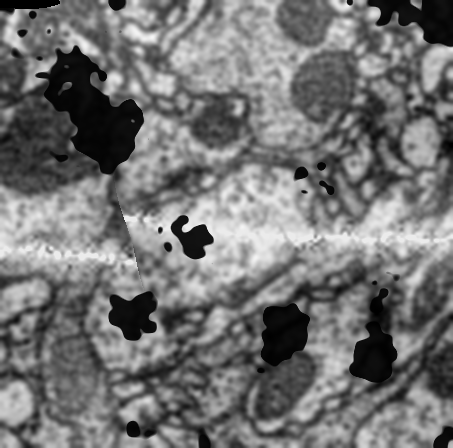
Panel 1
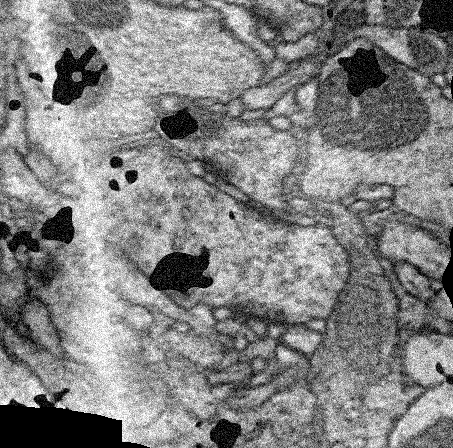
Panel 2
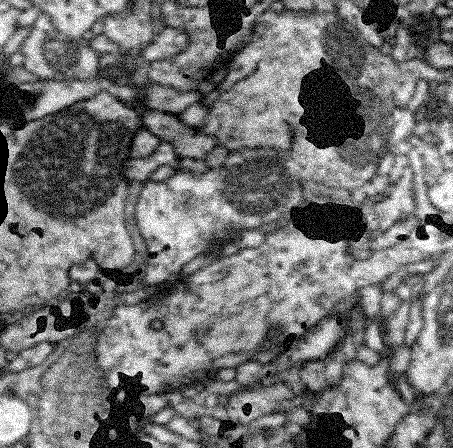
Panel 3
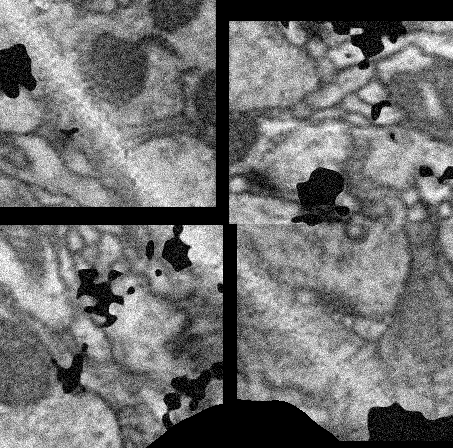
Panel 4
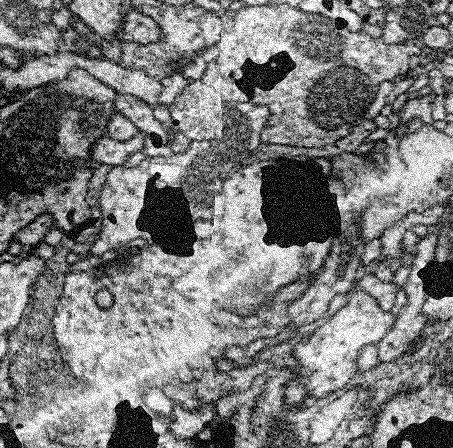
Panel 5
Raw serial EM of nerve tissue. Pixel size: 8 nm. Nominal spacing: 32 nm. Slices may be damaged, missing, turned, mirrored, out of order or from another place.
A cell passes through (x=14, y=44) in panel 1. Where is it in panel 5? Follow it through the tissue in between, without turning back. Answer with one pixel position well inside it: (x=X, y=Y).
(x=7, y=22)

